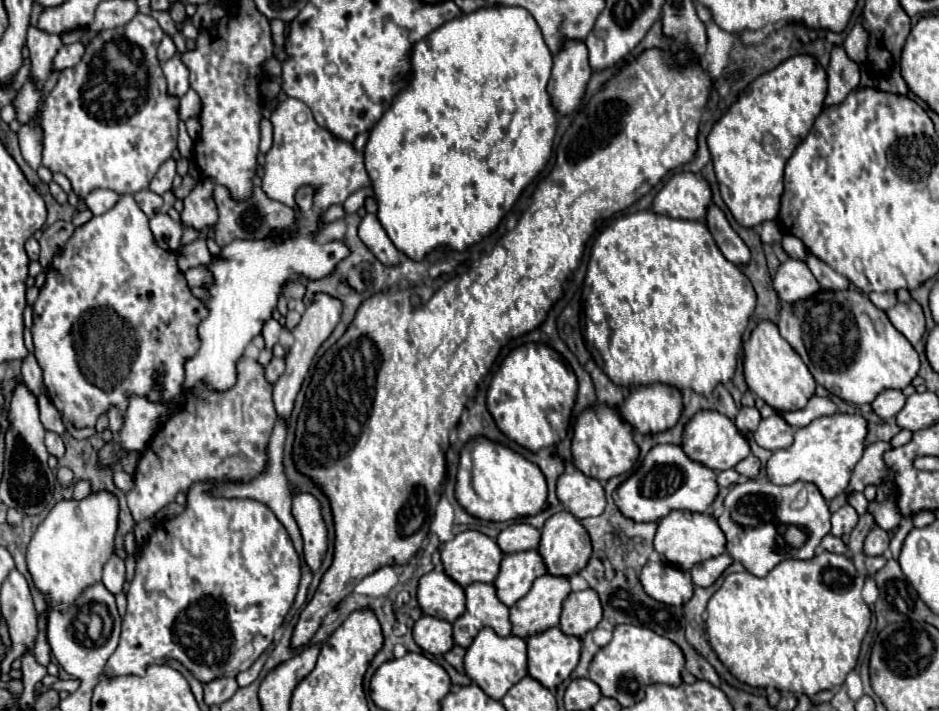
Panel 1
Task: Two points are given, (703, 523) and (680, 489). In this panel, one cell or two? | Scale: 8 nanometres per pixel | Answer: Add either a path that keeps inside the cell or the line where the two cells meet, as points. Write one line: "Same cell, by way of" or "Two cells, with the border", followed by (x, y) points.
Two cells, with the border (658, 523), (658, 521), (661, 521), (675, 510), (686, 510), (696, 513), (706, 513), (709, 511)

